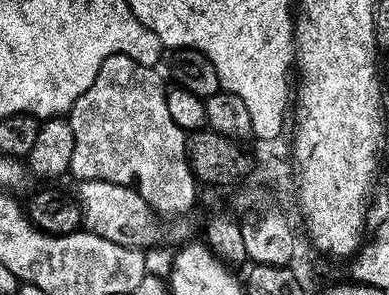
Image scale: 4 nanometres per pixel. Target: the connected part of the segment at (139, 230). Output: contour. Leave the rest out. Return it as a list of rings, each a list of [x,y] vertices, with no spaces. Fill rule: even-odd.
[[[78,181],[76,187],[76,202],[82,210],[82,225],[89,232],[100,235],[100,239],[120,243],[129,249],[142,249],[157,239],[159,218],[150,208],[150,204],[140,199],[136,191],[120,183],[107,181]]]

